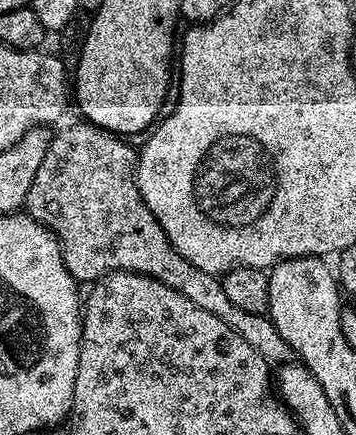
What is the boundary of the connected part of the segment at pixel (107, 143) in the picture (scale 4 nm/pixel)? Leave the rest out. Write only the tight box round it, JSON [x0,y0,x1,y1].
[25,121,293,365]

